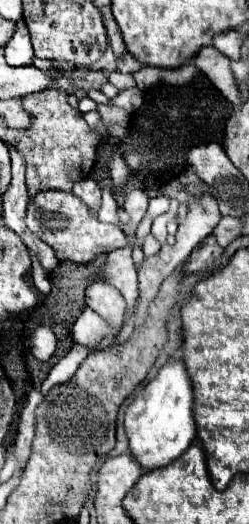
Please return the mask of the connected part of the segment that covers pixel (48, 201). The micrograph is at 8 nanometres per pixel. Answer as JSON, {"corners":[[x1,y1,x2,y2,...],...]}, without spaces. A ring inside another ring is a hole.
{"corners":[[41,191,37,199,31,199,27,207,27,227,53,247,57,259,69,259,73,263,89,263,99,253,109,253,127,245,125,235,117,225,101,223,77,195,65,191]]}

